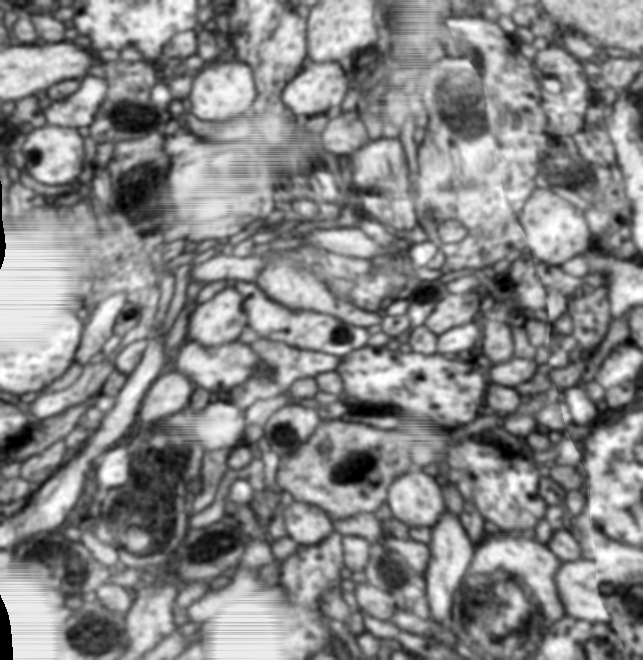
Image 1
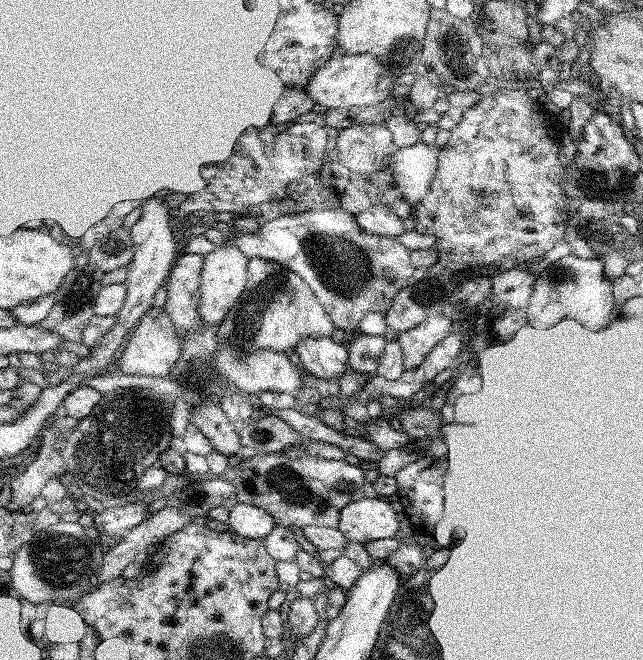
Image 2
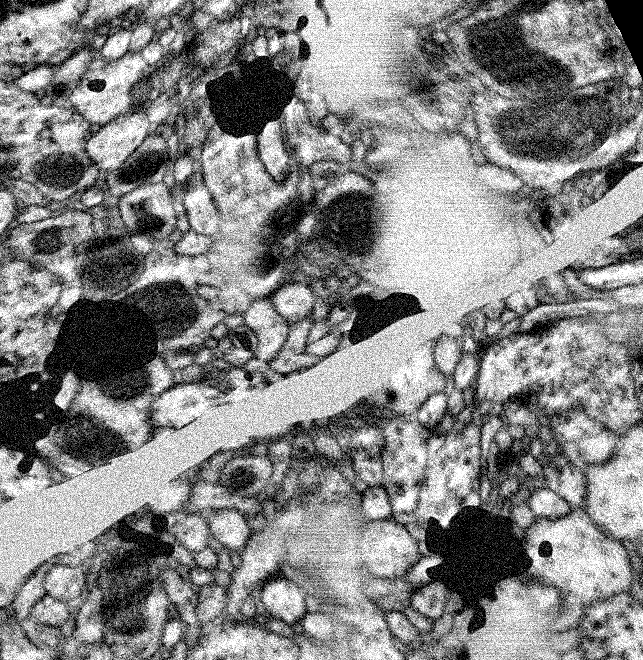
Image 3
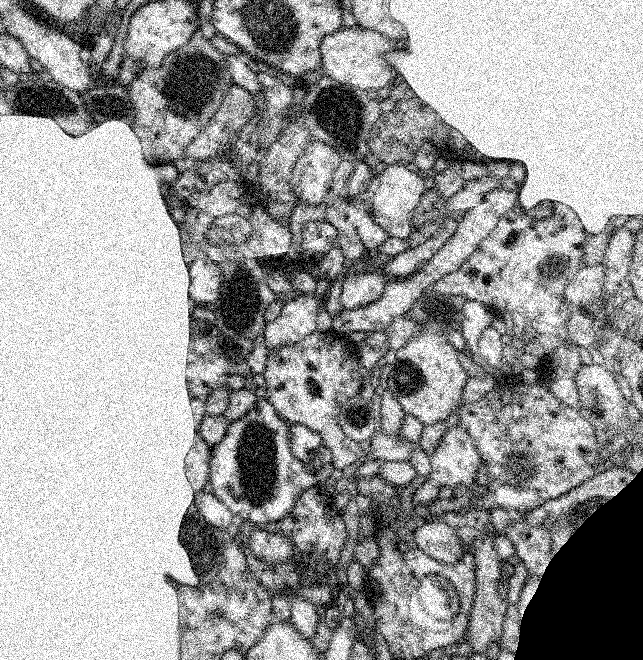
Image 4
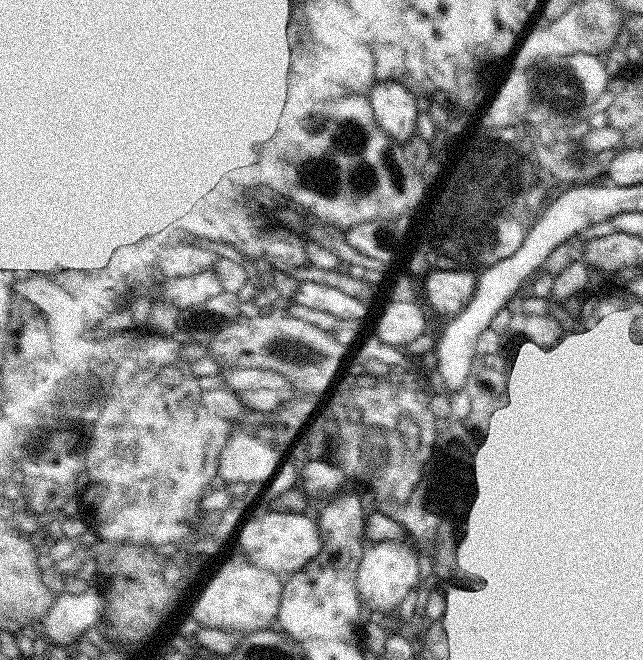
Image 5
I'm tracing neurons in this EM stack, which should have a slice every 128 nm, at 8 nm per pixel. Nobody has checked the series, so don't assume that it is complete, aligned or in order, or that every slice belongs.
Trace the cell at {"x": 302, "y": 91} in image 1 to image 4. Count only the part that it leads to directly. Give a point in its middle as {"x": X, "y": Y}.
{"x": 357, "y": 57}

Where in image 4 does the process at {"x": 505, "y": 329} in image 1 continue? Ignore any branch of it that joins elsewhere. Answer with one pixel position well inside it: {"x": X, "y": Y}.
{"x": 308, "y": 382}

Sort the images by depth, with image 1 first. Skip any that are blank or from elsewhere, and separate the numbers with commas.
1, 5, 2, 3, 4

